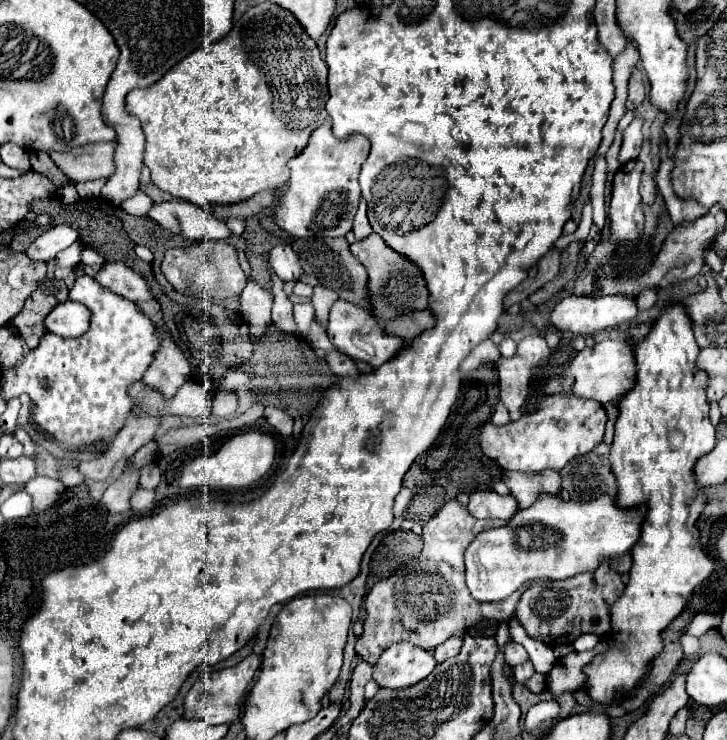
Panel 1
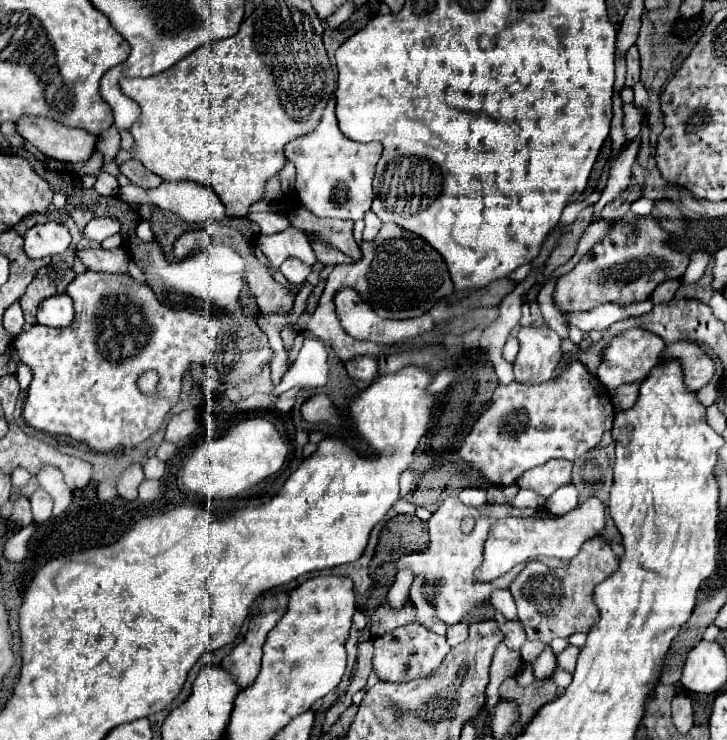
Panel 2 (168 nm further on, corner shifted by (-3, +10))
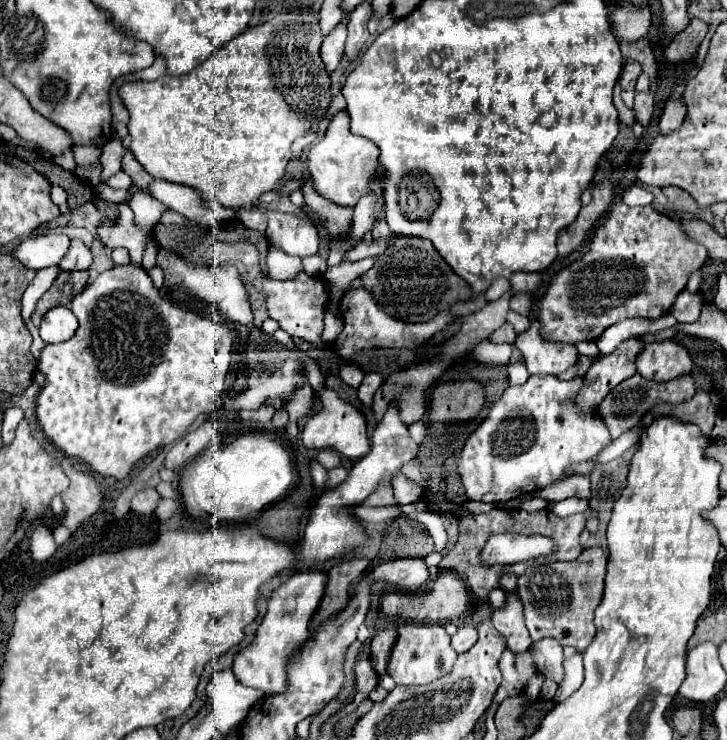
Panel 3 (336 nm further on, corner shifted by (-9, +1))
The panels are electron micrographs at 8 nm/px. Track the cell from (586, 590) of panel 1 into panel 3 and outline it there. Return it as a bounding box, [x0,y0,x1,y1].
[517,547,607,653]

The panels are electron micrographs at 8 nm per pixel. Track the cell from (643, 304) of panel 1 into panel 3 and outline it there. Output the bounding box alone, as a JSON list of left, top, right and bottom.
[669,289,703,323]

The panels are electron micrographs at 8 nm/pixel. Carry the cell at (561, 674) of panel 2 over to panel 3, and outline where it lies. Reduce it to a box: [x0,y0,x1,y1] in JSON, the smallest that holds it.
[531,639,565,685]

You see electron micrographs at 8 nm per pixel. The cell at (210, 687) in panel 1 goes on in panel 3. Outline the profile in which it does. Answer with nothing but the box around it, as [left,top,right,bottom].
[233,569,325,695]

